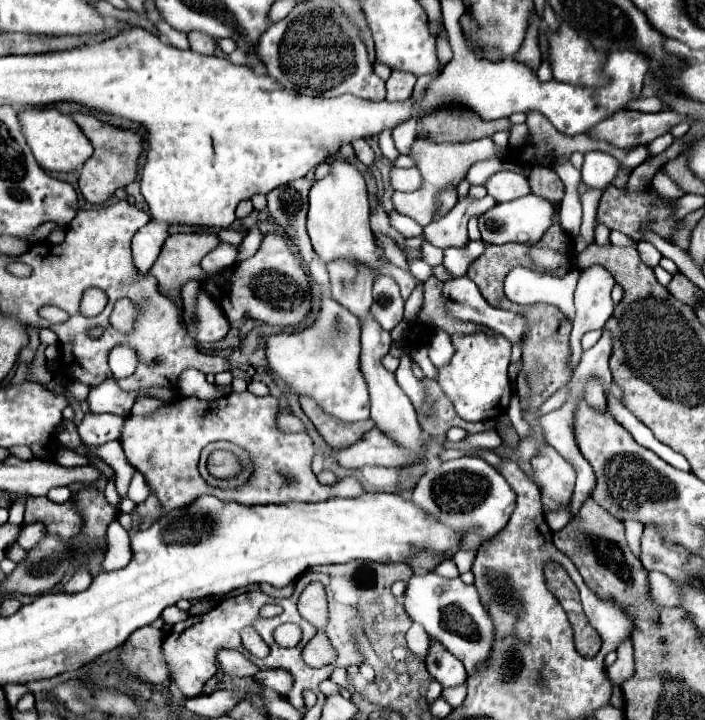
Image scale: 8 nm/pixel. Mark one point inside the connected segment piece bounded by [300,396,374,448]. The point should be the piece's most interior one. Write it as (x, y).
(337, 434)

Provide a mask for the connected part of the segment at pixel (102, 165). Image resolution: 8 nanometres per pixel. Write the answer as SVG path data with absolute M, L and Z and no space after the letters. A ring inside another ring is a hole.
M74 112L72 118L94 146L94 154L86 160L86 164L80 170L78 189L86 202L104 204L118 188L128 186L136 178L136 164L142 152L142 140L130 130L120 130L110 124L102 124L88 112Z

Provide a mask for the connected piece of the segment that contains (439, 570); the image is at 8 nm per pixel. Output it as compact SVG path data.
M453 560L443 561L435 568L434 572L446 578L456 578L460 576Z

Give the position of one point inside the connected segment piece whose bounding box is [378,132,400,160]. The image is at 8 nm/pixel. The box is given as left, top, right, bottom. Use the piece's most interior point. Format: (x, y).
(387, 146)

